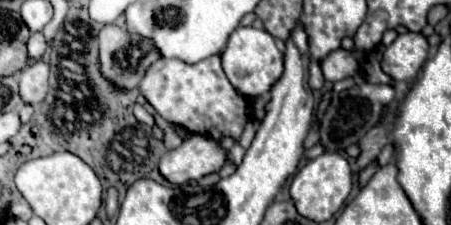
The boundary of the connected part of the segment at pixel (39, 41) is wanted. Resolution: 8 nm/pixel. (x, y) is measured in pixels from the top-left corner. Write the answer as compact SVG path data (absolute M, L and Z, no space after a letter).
M35 32L35 34L31 34L31 38L29 38L29 42L27 42L29 58L33 58L33 60L39 60L39 58L43 56L45 48L47 48L47 42L45 42L43 34L41 34L41 32Z

